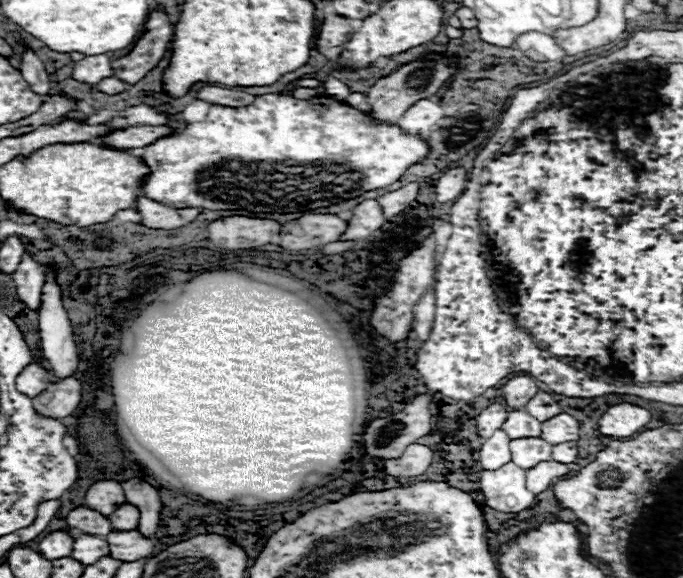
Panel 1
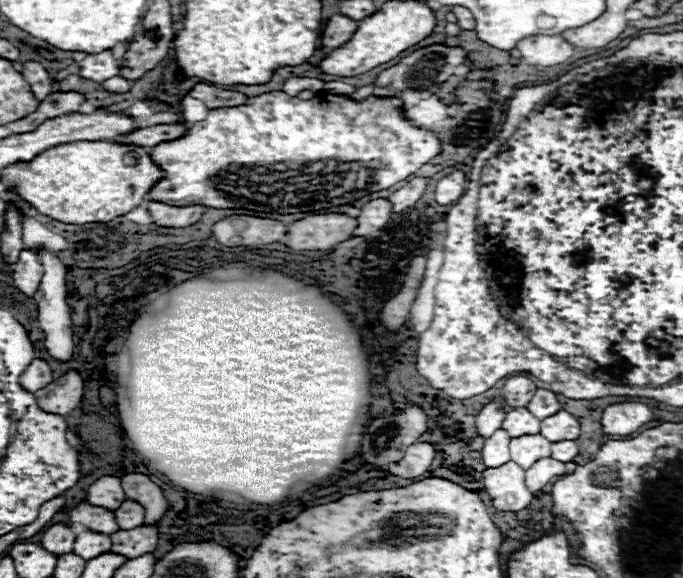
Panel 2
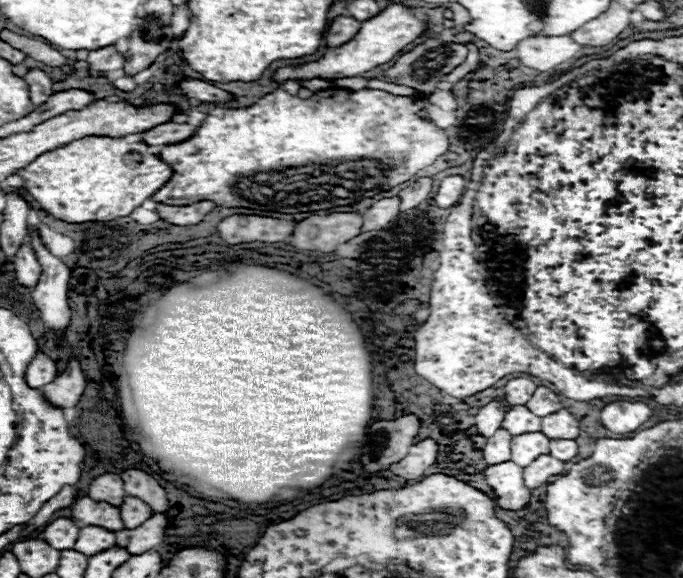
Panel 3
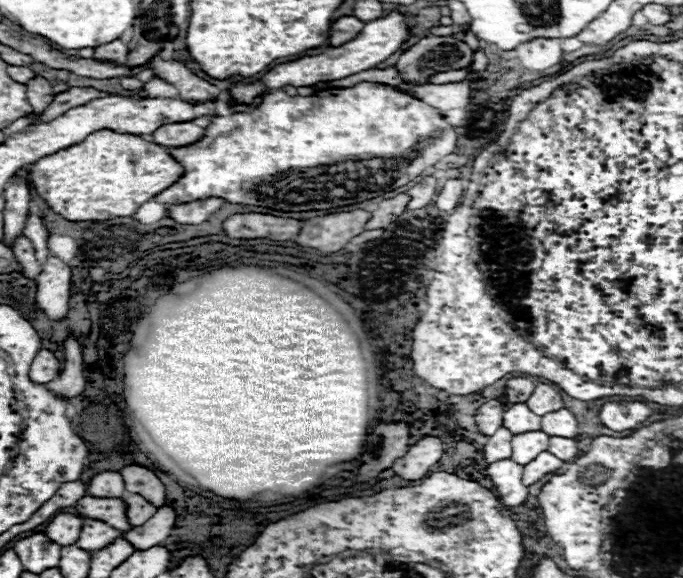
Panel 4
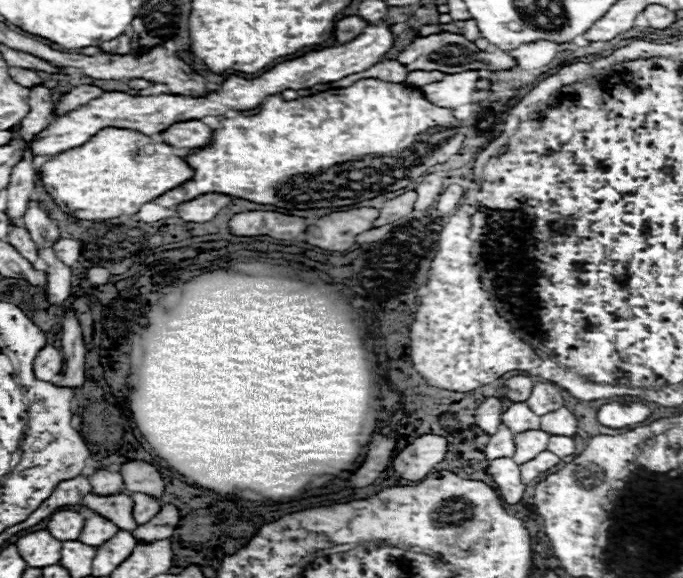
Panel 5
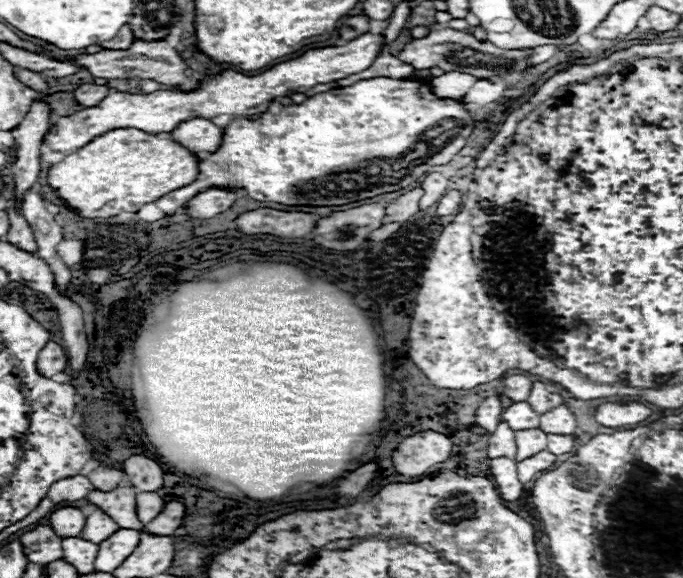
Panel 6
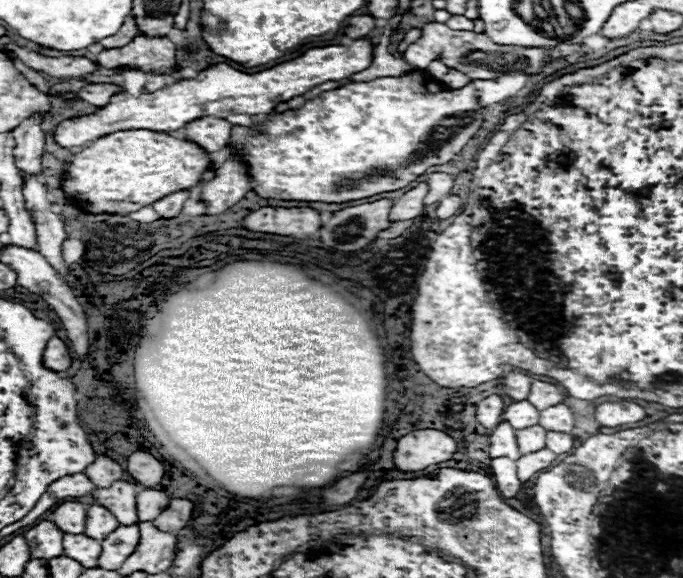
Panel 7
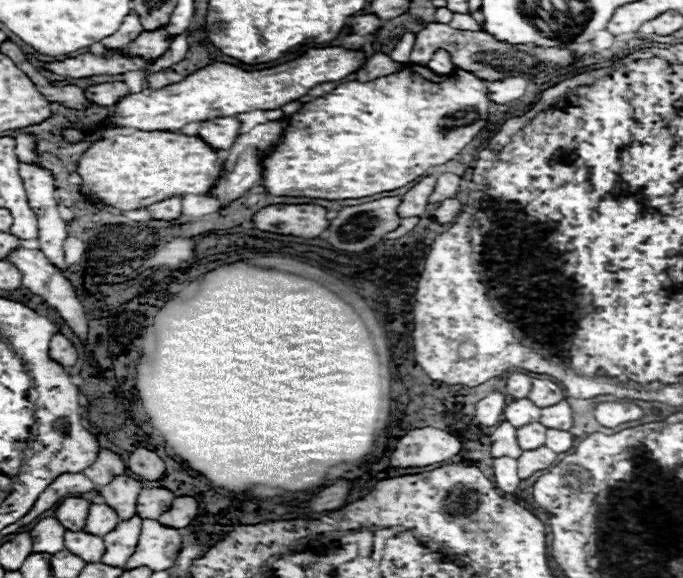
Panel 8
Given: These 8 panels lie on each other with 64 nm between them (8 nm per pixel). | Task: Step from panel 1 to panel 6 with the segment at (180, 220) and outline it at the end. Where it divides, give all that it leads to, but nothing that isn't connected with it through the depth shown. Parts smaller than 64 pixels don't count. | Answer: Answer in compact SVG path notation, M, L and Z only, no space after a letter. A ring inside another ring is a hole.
M208 188L200 192L192 202L188 202L184 208L188 208L188 216L192 218L214 218L216 214L228 210L234 200L240 196L240 192L228 192L222 188Z

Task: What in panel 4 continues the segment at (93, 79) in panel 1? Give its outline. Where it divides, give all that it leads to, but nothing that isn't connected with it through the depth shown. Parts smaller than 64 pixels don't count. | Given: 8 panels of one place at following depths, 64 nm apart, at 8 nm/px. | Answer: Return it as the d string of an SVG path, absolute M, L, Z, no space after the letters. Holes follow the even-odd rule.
M120 40L104 44L104 46L94 50L94 58L96 60L106 60L106 62L112 62L112 64L124 64L126 62L126 54L128 54L128 48Z

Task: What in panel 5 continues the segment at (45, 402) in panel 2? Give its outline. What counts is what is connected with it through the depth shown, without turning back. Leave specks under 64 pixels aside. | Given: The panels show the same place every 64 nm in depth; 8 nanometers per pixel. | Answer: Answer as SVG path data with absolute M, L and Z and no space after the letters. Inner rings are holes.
M66 314L62 320L62 354L64 354L64 378L56 386L80 388L84 384L84 340L82 330L74 314Z

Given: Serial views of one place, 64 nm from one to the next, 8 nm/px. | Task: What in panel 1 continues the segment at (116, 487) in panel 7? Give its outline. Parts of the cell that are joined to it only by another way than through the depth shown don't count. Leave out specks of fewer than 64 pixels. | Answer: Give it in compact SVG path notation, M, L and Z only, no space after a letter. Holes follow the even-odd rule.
M74 508L68 518L66 518L70 528L78 528L82 534L92 534L92 536L106 536L112 532L112 526L106 516L102 516L96 510L90 508Z

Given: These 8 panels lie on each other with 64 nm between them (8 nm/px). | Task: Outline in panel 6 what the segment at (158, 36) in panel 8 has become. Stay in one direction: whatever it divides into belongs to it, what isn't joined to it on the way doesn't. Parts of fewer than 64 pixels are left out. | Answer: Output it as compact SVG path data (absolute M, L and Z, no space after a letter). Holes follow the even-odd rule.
M134 40L134 44L128 50L102 50L98 54L80 54L80 56L66 56L64 60L72 60L80 66L84 66L92 76L96 78L150 78L160 82L166 88L180 88L184 92L196 90L200 84L200 78L188 76L186 62L178 56L174 48L170 48L164 40L160 42L142 42Z

